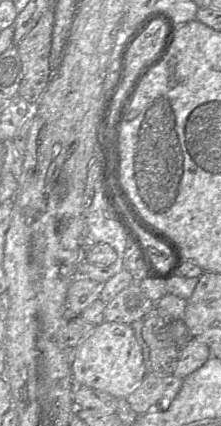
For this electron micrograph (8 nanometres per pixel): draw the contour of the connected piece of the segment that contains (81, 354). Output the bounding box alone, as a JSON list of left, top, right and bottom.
[71,321,146,398]

